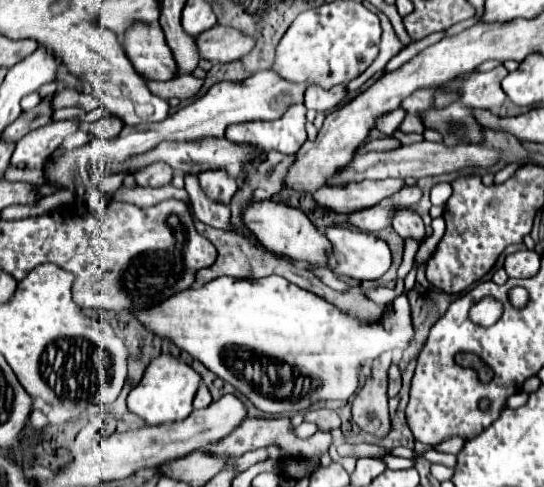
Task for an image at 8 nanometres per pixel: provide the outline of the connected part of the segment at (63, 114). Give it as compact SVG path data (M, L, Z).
M66 107L62 109L57 109L54 111L52 120L59 121L59 120L66 120L74 118L75 116L81 116L86 114L86 112L79 108L79 107Z

